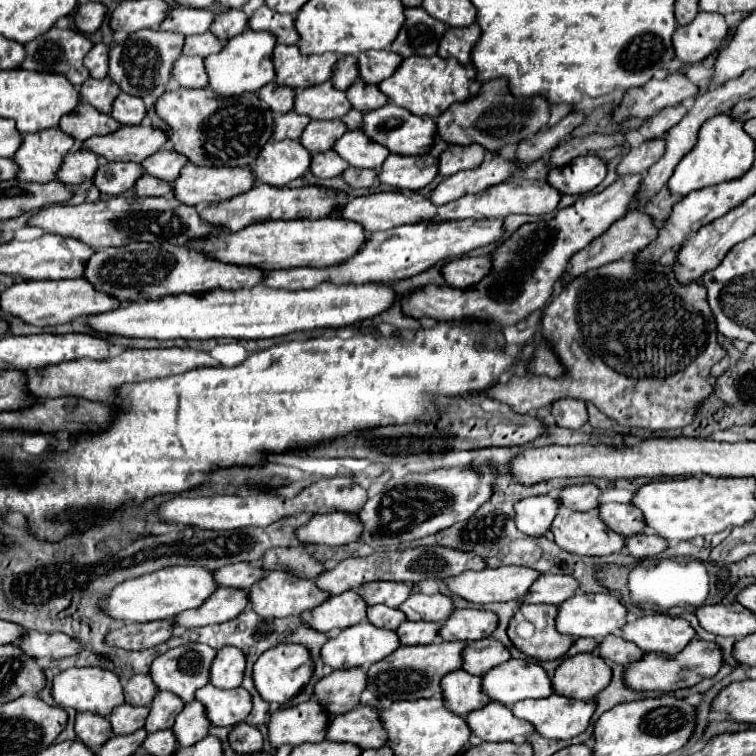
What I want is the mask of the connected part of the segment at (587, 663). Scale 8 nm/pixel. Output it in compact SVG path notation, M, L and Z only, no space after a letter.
M580 653L560 663L552 679L552 691L570 699L590 701L610 683L610 677L612 671L600 657Z

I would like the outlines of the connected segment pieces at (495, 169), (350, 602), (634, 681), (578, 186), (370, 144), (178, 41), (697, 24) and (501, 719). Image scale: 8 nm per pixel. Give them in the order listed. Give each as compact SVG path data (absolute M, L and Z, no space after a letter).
M494 155L490 161L484 161L476 169L470 171L458 171L458 175L452 175L444 179L432 193L430 201L434 205L442 205L446 201L454 201L468 193L480 193L482 189L488 189L496 183L502 183L514 173L514 165L510 161Z
M354 591L328 597L322 605L310 611L310 619L302 619L310 629L336 637L344 627L362 623L366 619L366 603Z
M690 639L690 643L678 653L678 655L660 655L660 653L646 653L642 659L628 663L624 669L624 683L626 687L634 691L662 691L662 693L672 693L676 689L692 687L700 679L714 677L720 669L722 663L722 653L718 645L702 639Z
M590 153L590 155L576 157L574 163L552 169L548 175L548 181L550 181L550 185L556 185L556 189L564 195L584 195L584 193L590 193L604 177L606 177L606 161L602 161L600 157Z
M346 131L344 137L336 141L334 151L350 163L350 167L358 169L378 169L378 165L388 157L386 149L376 141L370 141L362 131Z
M142 29L130 33L124 43L112 45L108 55L108 77L128 95L160 97L166 89L166 83L170 81L170 69L182 53L182 41L184 37L180 33L162 33L158 29Z
M698 13L694 21L678 27L672 35L676 59L682 63L698 63L706 55L720 49L728 35L728 25L720 13Z
M488 703L486 707L466 715L466 723L476 737L494 743L510 741L512 737L534 733L534 729L526 725L526 721L518 721L518 717L512 715L510 707L498 703Z

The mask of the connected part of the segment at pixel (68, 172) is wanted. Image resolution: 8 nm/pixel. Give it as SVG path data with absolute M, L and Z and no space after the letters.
M70 151L66 153L60 169L56 171L56 181L64 185L80 185L94 177L94 169L98 167L100 157L90 151Z

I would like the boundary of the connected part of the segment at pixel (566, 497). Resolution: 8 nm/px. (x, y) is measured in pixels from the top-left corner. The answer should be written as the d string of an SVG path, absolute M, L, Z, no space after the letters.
M584 483L584 485L564 487L558 493L558 501L562 507L570 511L592 511L598 507L598 495L600 495L600 489L596 485Z

